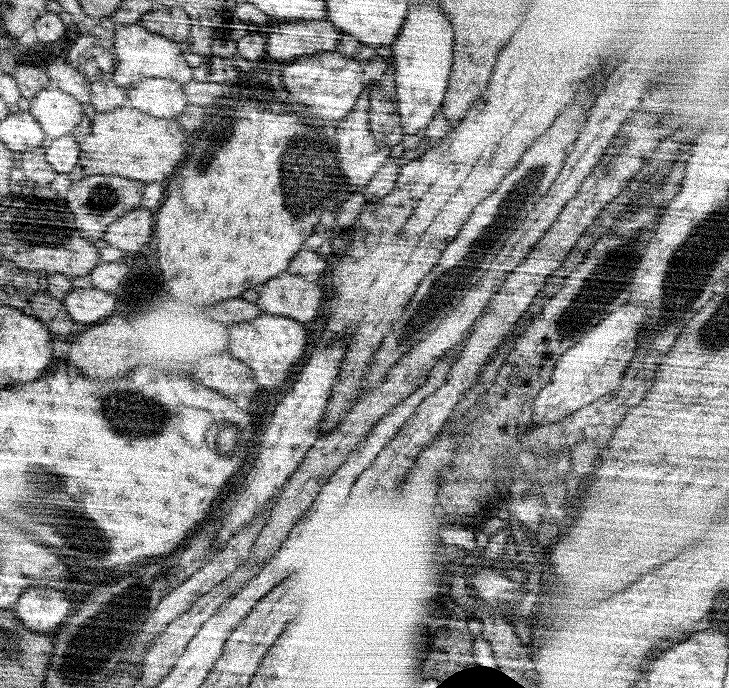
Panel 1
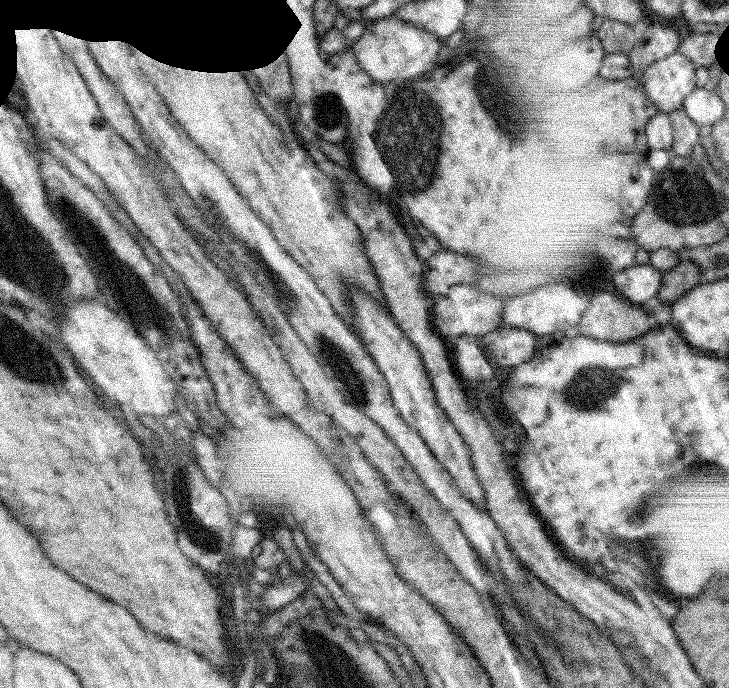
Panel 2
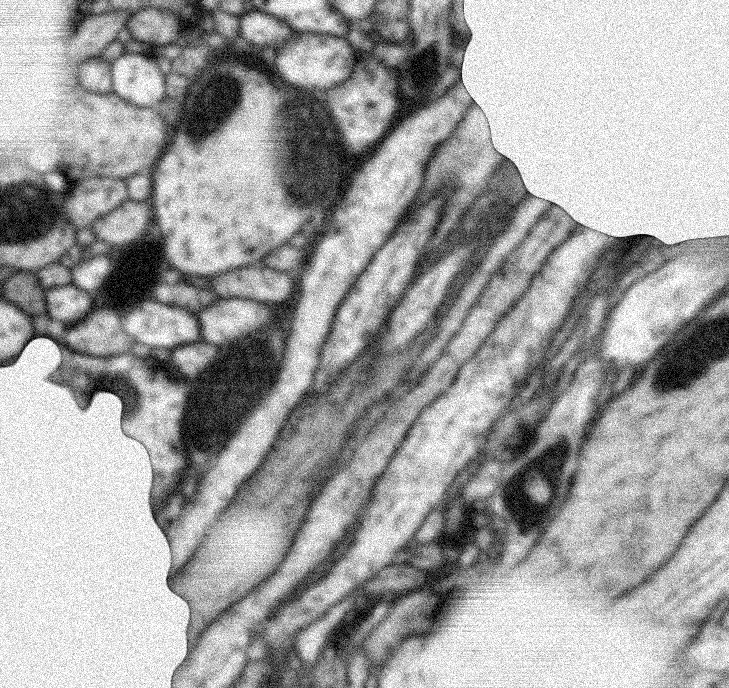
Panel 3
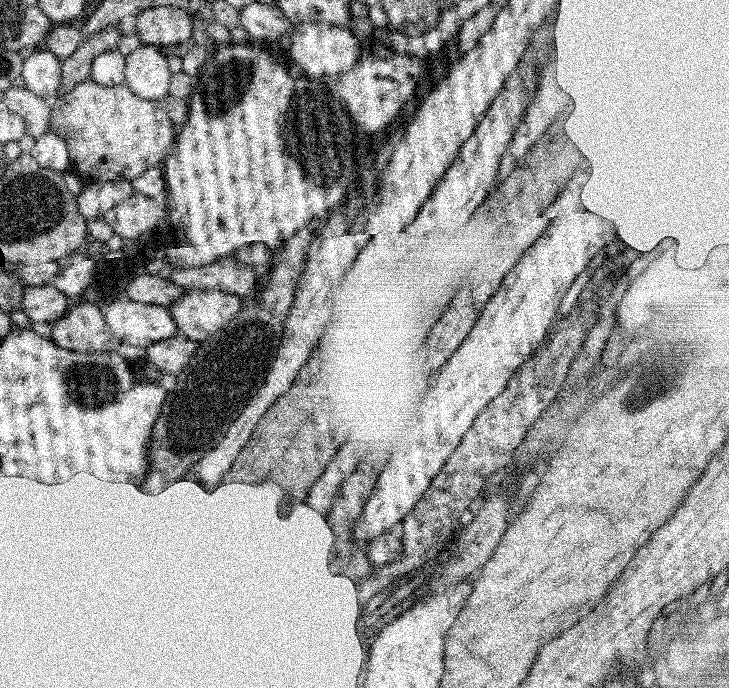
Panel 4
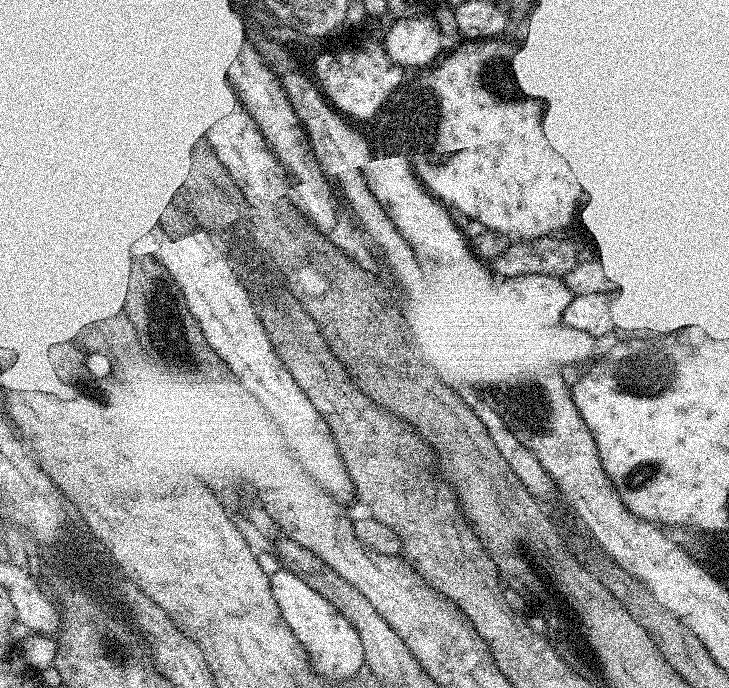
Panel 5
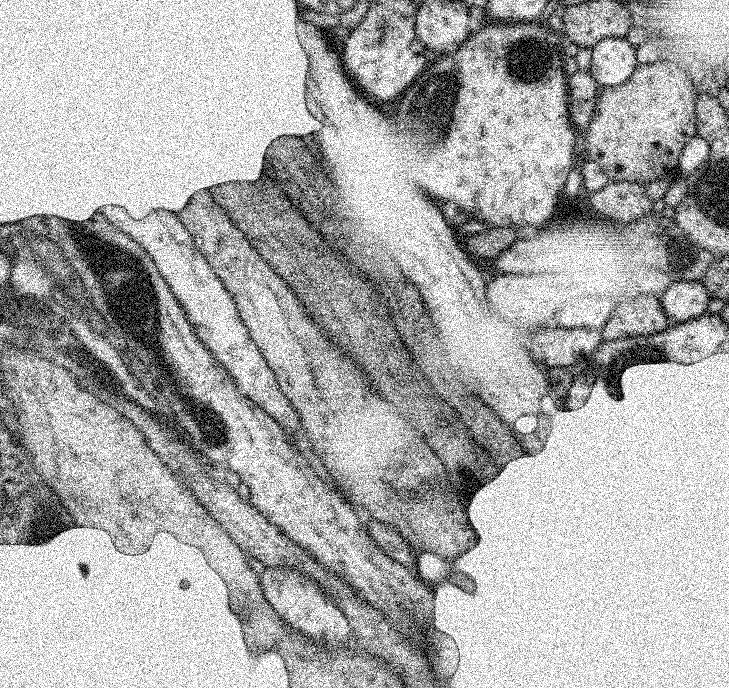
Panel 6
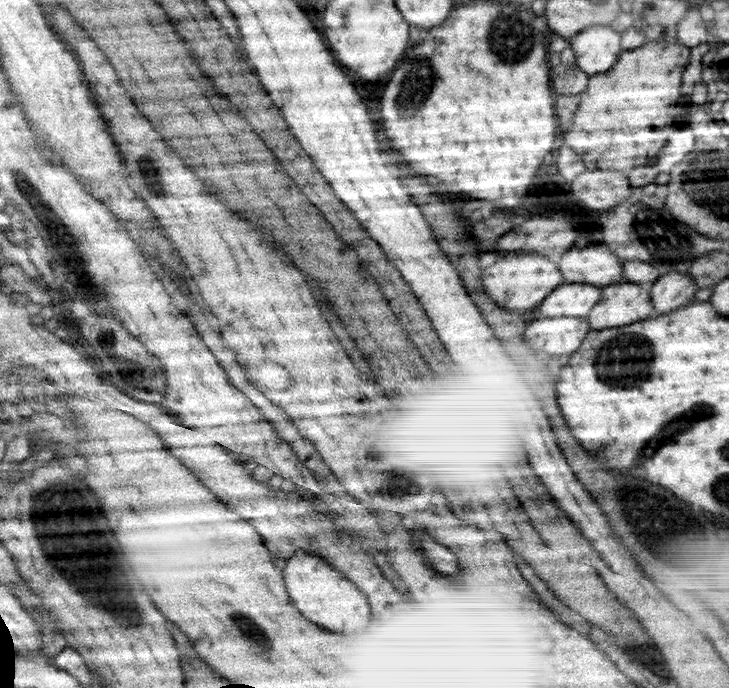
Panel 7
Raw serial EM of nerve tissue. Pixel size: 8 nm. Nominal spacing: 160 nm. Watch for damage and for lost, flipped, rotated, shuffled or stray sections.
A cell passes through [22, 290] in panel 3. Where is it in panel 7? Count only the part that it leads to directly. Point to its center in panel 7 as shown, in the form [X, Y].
[711, 270]

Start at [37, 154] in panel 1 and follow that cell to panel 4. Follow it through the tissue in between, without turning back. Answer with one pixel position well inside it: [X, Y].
[36, 112]

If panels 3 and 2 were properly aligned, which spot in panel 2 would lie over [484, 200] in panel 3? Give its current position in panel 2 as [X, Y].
[257, 221]

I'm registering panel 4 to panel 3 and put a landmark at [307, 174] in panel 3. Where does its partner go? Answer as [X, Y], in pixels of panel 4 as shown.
[322, 173]

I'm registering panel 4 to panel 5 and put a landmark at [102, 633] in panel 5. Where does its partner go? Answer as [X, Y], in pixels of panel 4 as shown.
[628, 639]

